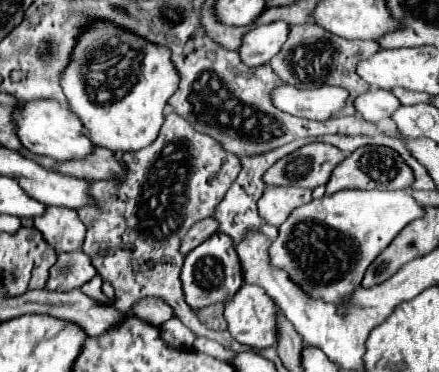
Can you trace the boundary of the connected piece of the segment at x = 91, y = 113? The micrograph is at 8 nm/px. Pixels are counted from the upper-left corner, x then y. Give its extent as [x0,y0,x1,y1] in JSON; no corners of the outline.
[59,22,179,152]

